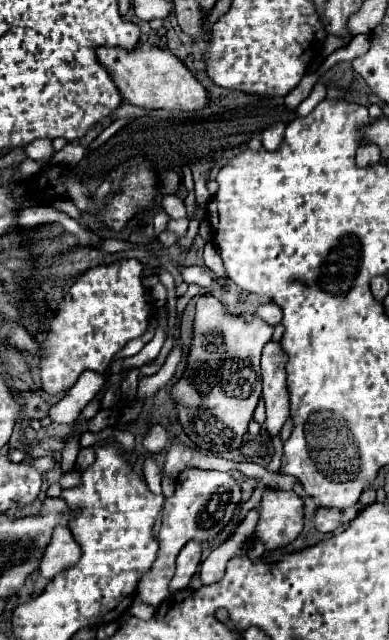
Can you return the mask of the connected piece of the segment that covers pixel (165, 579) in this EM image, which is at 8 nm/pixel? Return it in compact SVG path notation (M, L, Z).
M186 468L178 478L176 478L176 492L166 498L164 510L162 510L162 526L158 532L158 558L152 566L152 570L142 578L138 586L136 600L158 606L162 604L164 598L168 598L168 584L174 576L176 570L176 556L182 550L182 546L190 540L196 542L206 542L214 540L218 532L228 526L228 522L234 516L234 510L238 502L242 500L242 490L238 482L228 474L228 472L214 472L214 470L200 470L200 468Z

